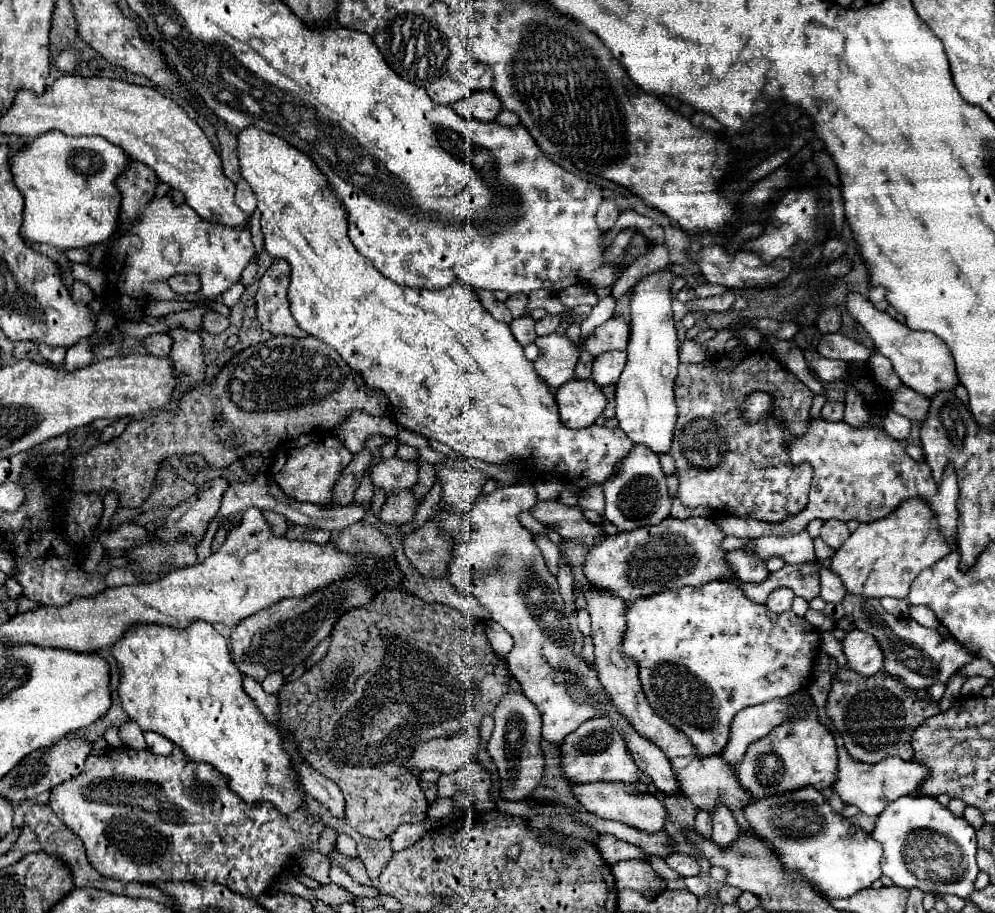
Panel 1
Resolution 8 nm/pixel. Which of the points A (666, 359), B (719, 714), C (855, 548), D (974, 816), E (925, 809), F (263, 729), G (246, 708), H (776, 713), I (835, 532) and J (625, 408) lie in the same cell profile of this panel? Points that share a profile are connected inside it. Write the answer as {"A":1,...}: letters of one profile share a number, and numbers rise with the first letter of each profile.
{"A":1,"B":2,"C":3,"D":4,"E":5,"F":6,"G":6,"H":7,"I":8,"J":1}

